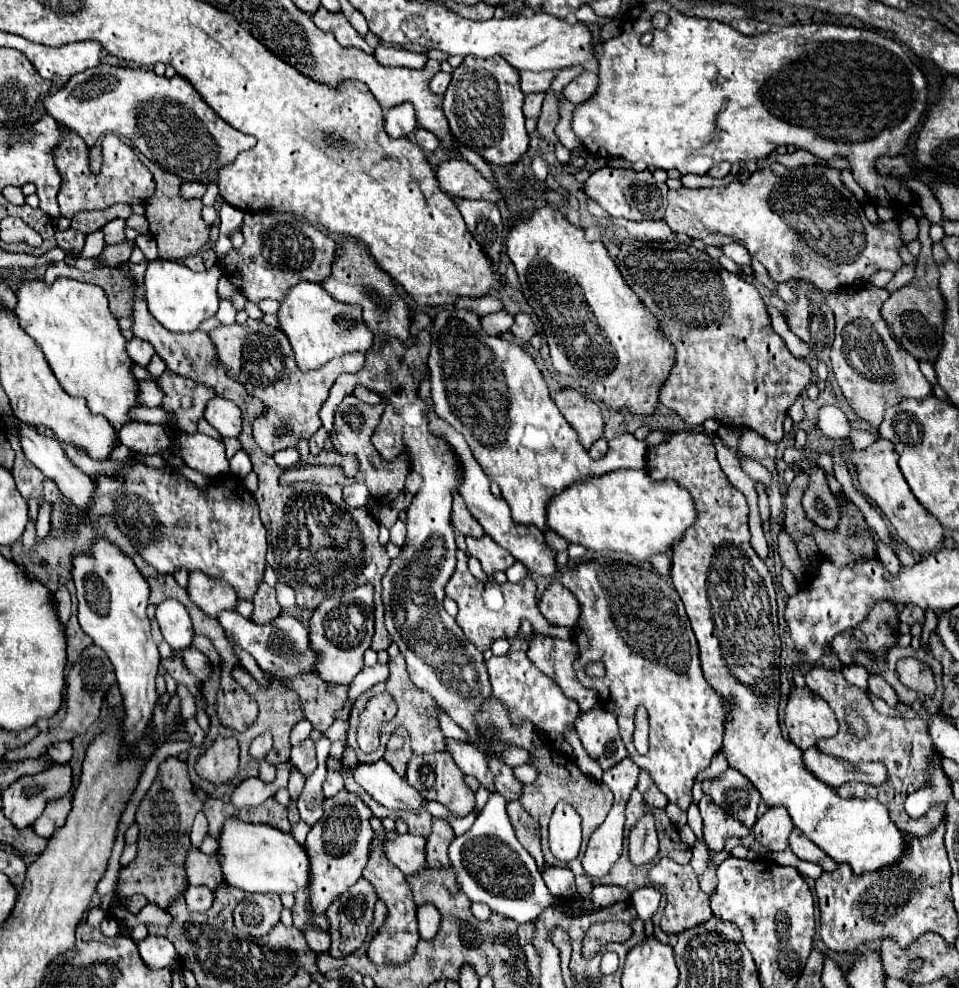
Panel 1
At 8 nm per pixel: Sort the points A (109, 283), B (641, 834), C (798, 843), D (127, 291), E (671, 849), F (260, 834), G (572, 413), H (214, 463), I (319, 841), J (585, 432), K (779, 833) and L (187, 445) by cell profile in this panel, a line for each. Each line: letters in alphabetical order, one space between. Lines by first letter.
A D
B
C
E
F
G J
H L
I
K

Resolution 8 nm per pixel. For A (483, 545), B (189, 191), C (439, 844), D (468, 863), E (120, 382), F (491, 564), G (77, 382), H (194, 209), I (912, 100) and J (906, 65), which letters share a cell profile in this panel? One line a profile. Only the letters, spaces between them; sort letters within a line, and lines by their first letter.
A F
B
C
D
E G
H
I J

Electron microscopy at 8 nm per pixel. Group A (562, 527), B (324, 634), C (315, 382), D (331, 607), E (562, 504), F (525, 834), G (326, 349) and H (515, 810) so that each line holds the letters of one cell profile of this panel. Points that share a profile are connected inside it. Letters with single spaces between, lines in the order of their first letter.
A E
B D
C
F H
G

